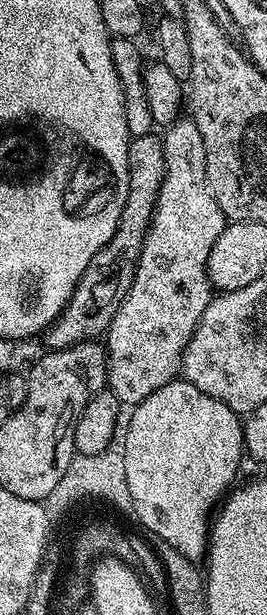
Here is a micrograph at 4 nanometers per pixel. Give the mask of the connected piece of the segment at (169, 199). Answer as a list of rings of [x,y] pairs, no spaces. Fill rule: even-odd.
[[[181,118],[165,129],[164,151],[166,152],[166,172],[162,188],[158,192],[156,211],[152,217],[152,227],[144,238],[140,259],[136,262],[136,275],[130,284],[130,292],[122,300],[114,320],[106,331],[106,353],[108,355],[107,389],[121,404],[135,404],[146,400],[158,388],[177,377],[180,358],[187,348],[193,332],[198,328],[202,316],[214,297],[214,287],[208,279],[208,261],[214,240],[224,231],[226,219],[218,200],[210,192],[206,180],[205,141],[196,123],[190,118]]]

